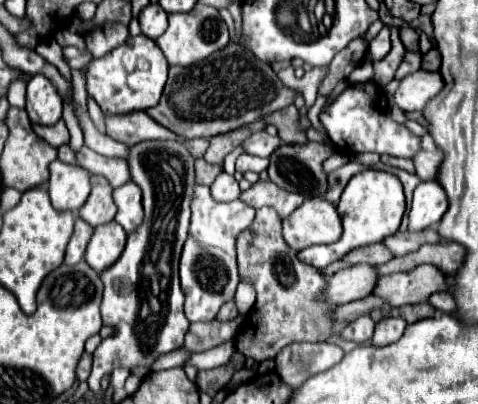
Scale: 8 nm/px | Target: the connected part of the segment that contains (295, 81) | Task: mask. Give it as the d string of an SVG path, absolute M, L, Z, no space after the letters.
M288 66L281 70L277 75L280 80L284 82L284 85L290 86L290 88L294 88L294 90L298 90L298 92L304 96L306 106L310 108L317 98L318 86L320 86L324 74L326 74L326 68L312 68L312 70L306 72L302 78L294 78L294 69Z

